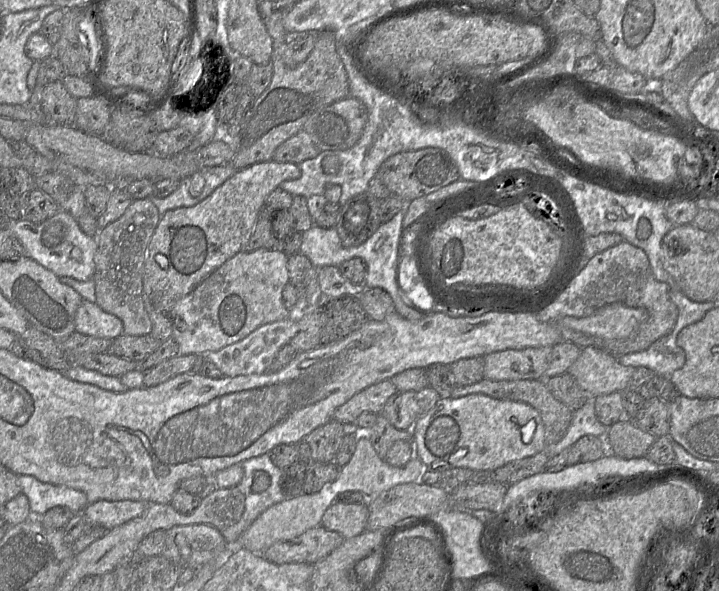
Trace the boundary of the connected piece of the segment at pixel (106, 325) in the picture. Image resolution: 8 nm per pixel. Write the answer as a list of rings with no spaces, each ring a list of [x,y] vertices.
[[[83,299],[75,314],[75,331],[114,340],[123,334],[123,323],[118,317],[102,310],[96,302]]]

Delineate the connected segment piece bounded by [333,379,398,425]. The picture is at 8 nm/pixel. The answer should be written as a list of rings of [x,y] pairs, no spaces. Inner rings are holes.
[[[390,379],[371,385],[338,407],[333,420],[351,425],[363,412],[380,413],[388,399],[397,392],[396,386]]]

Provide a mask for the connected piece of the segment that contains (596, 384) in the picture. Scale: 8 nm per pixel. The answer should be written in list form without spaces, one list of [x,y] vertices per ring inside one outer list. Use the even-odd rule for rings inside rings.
[[[598,346],[581,350],[568,372],[579,386],[593,396],[624,391],[635,367],[621,364],[616,356]]]

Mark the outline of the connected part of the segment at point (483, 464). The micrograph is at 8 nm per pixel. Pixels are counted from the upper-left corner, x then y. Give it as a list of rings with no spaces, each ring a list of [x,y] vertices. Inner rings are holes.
[[[484,394],[442,398],[428,413],[420,415],[411,431],[412,439],[414,438],[414,456],[429,470],[469,468],[495,471],[508,463],[533,456],[546,447],[545,427],[538,410],[524,402],[496,399]]]

